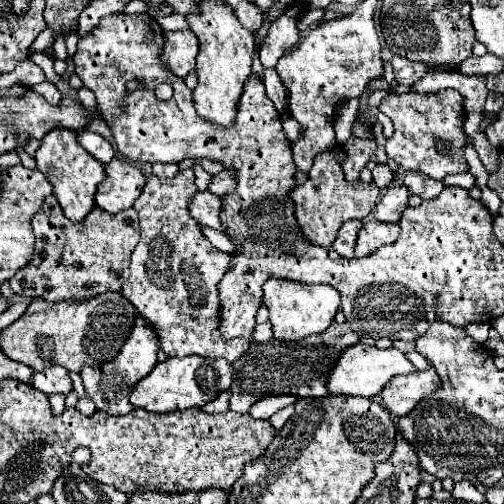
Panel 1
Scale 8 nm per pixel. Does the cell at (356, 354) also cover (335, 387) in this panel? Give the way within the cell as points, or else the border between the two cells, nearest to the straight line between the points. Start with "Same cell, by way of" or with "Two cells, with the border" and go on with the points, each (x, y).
Same cell, by way of (354, 374)

